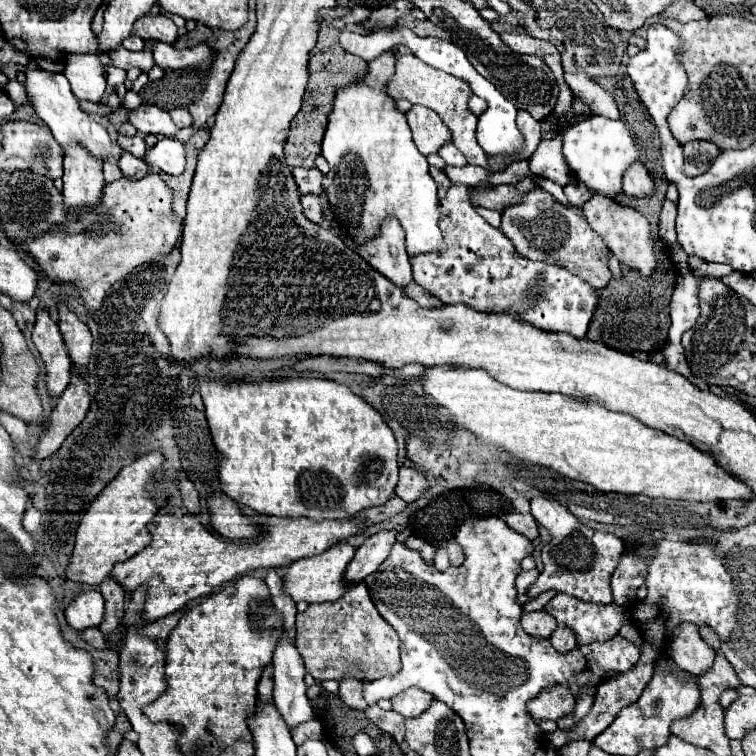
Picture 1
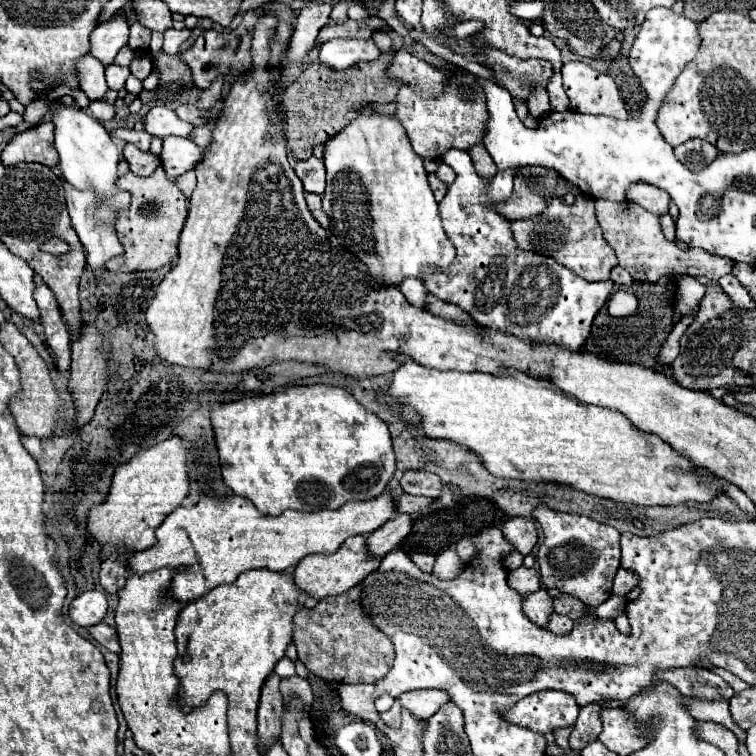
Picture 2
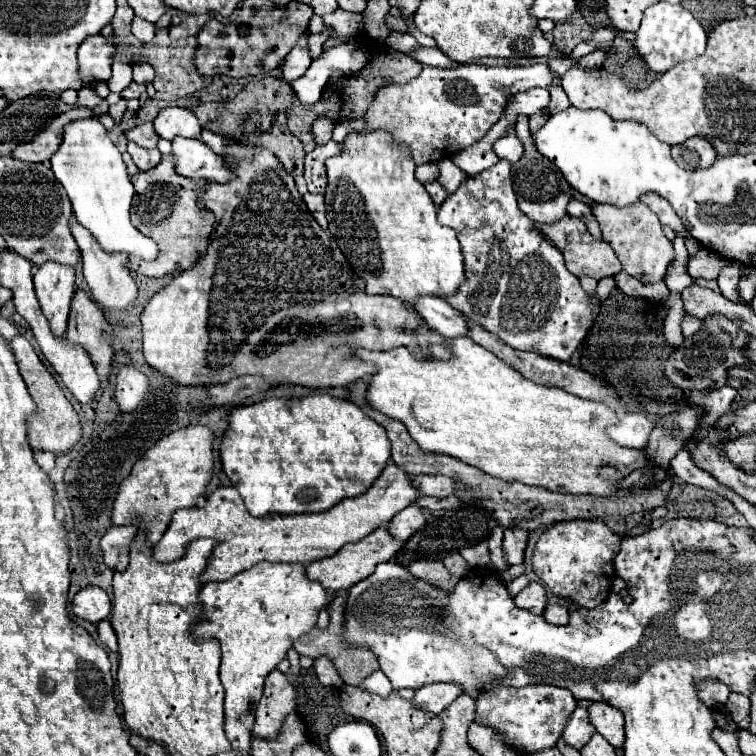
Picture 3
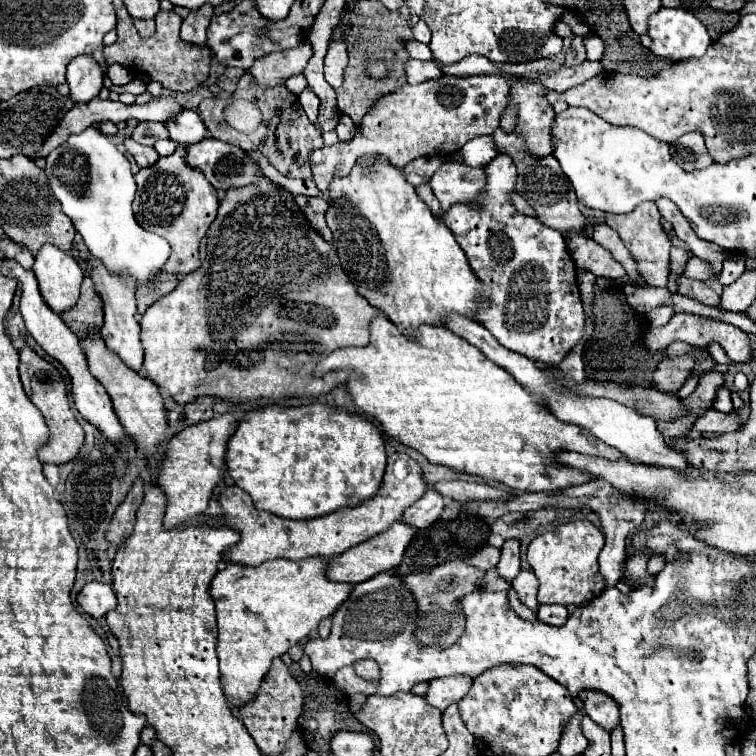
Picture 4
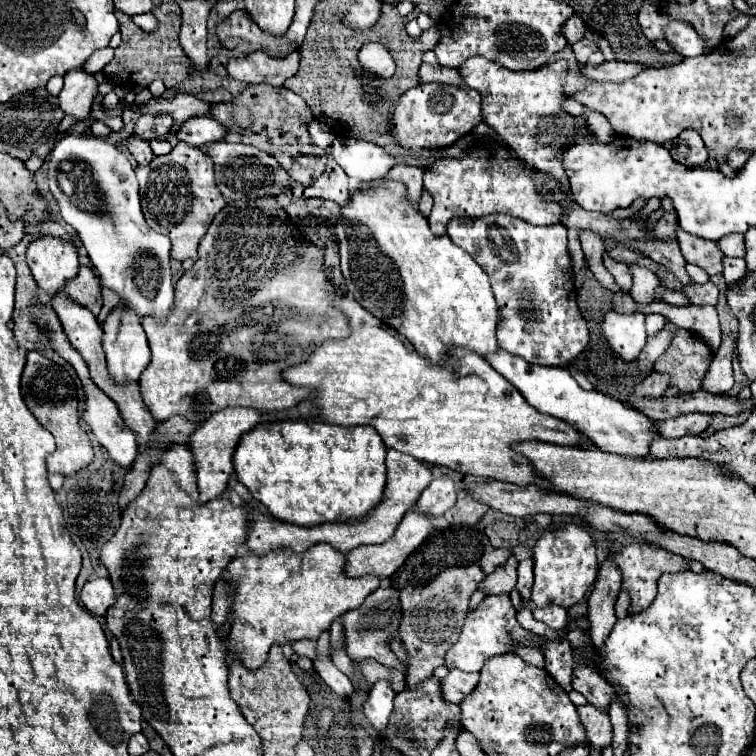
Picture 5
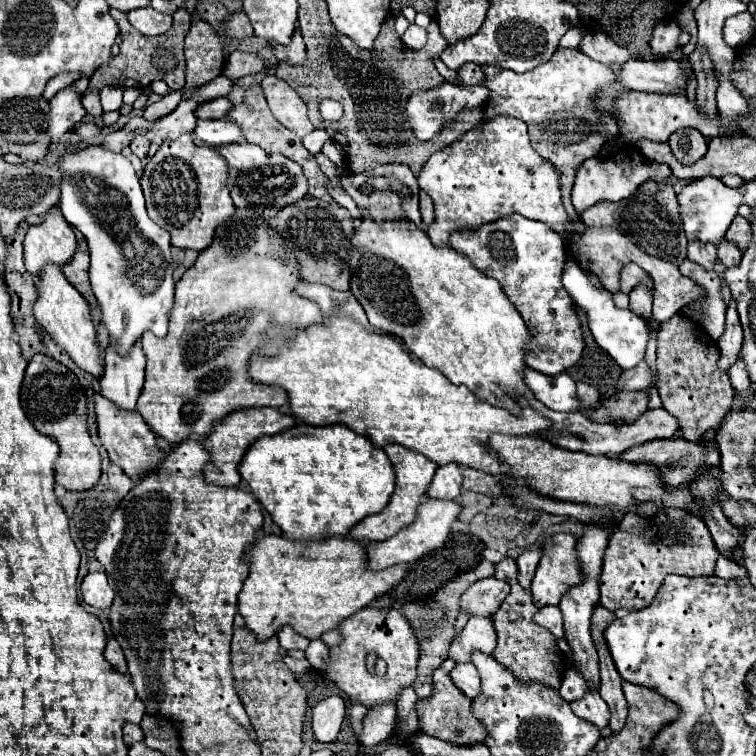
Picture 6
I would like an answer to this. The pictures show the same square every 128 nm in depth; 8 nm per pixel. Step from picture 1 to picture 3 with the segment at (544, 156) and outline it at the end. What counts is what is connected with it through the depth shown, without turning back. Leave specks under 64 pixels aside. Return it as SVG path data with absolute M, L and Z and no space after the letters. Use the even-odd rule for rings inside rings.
M500 160L474 178L470 176L470 180L450 194L438 208L438 222L456 230L466 268L466 282L460 286L460 292L448 300L448 304L460 308L460 312L464 312L472 322L496 334L516 350L528 350L566 362L590 328L592 306L578 278L568 272L562 252L536 228L536 222L518 210L510 162ZM613 277L602 278L597 283L595 290L595 296L600 303L604 301L604 298L608 298L608 294L616 289L616 283Z

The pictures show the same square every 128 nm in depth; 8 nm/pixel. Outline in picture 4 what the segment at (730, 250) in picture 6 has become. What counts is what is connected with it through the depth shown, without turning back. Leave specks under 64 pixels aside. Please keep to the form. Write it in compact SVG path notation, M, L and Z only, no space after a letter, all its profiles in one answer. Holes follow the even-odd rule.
M730 254L724 262L722 274L720 274L720 284L728 286L732 282L736 282L742 274L744 274L744 256L742 254Z

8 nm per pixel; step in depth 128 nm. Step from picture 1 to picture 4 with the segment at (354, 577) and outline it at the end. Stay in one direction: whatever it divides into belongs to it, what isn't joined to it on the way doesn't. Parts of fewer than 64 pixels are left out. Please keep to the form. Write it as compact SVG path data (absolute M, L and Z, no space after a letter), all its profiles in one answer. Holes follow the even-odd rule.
M428 488L428 490L422 494L422 498L416 500L416 502L404 512L402 520L408 522L408 524L412 524L412 526L416 526L416 528L420 528L420 530L424 530L424 528L432 526L432 524L442 516L442 512L444 512L444 508L446 508L446 502L448 502L448 500L446 500L440 492L436 492L434 488Z

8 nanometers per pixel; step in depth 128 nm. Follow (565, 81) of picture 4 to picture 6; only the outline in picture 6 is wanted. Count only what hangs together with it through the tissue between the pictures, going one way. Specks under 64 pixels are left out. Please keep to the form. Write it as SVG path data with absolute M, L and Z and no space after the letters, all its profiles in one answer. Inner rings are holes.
M630 60L618 72L616 82L642 92L682 92L686 88L684 72L678 60Z

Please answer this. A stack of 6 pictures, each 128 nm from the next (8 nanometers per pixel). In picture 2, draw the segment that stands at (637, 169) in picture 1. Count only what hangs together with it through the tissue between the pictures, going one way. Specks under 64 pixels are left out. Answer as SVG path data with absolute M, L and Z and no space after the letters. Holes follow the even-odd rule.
M634 184L628 190L628 200L640 204L642 208L646 208L648 212L652 212L656 216L666 214L668 206L670 206L670 196L664 190L660 190L660 188L656 190L648 184Z

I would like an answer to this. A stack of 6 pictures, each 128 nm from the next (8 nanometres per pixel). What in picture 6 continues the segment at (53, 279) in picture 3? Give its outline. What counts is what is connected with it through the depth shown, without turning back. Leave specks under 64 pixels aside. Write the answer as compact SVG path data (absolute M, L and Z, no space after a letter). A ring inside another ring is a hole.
M54 206L42 224L28 228L24 238L24 264L32 276L38 276L46 262L66 264L76 250L76 236L72 226L64 220L60 206Z

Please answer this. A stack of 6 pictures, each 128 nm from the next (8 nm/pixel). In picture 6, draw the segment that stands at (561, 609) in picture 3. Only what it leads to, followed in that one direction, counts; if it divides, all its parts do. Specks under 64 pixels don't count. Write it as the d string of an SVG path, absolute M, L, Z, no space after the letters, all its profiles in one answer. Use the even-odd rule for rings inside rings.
M544 606L538 610L536 620L540 626L544 626L554 638L564 638L564 628L562 628L562 614L558 606Z

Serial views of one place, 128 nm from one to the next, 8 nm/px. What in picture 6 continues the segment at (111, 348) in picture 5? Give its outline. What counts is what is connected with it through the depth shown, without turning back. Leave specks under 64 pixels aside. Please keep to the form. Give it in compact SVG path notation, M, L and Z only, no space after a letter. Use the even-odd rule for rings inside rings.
M136 342L132 356L116 356L106 348L104 376L100 378L100 394L114 402L120 410L136 410L136 402L142 394L146 358Z

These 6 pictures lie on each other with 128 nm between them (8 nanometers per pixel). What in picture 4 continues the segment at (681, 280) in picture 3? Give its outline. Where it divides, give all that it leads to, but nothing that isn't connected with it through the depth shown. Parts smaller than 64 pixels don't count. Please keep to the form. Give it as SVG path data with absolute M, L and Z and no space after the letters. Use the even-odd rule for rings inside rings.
M672 248L672 252L670 252L670 280L668 280L668 290L676 292L676 276L684 272L686 260L688 260L686 250ZM670 306L654 308L654 312L648 314L648 324L650 326L664 326L672 318L672 314L674 314L674 310Z

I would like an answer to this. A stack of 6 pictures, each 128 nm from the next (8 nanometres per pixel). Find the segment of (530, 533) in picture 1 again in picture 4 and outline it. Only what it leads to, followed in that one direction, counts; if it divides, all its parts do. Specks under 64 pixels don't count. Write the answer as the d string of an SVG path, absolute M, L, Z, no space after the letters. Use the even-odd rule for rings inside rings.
M508 540L502 546L502 556L496 566L496 572L506 582L512 582L520 572L520 548L518 546L520 546L518 540Z

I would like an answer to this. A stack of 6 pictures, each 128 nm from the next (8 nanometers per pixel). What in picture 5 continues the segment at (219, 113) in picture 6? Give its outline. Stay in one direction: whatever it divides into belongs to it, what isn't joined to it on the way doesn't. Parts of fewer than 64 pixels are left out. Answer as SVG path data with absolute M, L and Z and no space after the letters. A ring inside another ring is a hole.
M178 92L172 100L162 100L162 98L152 98L150 102L146 102L146 106L142 106L144 114L164 114L170 112L174 116L174 122L186 122L190 118L196 116L208 116L210 108L214 104L200 100L192 94L186 92Z

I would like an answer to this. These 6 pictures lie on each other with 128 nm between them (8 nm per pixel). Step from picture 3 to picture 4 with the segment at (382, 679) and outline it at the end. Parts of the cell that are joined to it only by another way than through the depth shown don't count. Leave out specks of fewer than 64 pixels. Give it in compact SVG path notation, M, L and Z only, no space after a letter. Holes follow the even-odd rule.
M346 666L346 668L338 670L336 676L334 676L334 684L336 684L338 690L342 690L342 692L348 694L348 696L352 696L352 694L356 694L356 692L362 692L362 694L368 694L368 696L370 696L370 694L376 694L376 684L370 684L370 682L366 682L364 678L360 678L360 676L354 672L352 666Z

